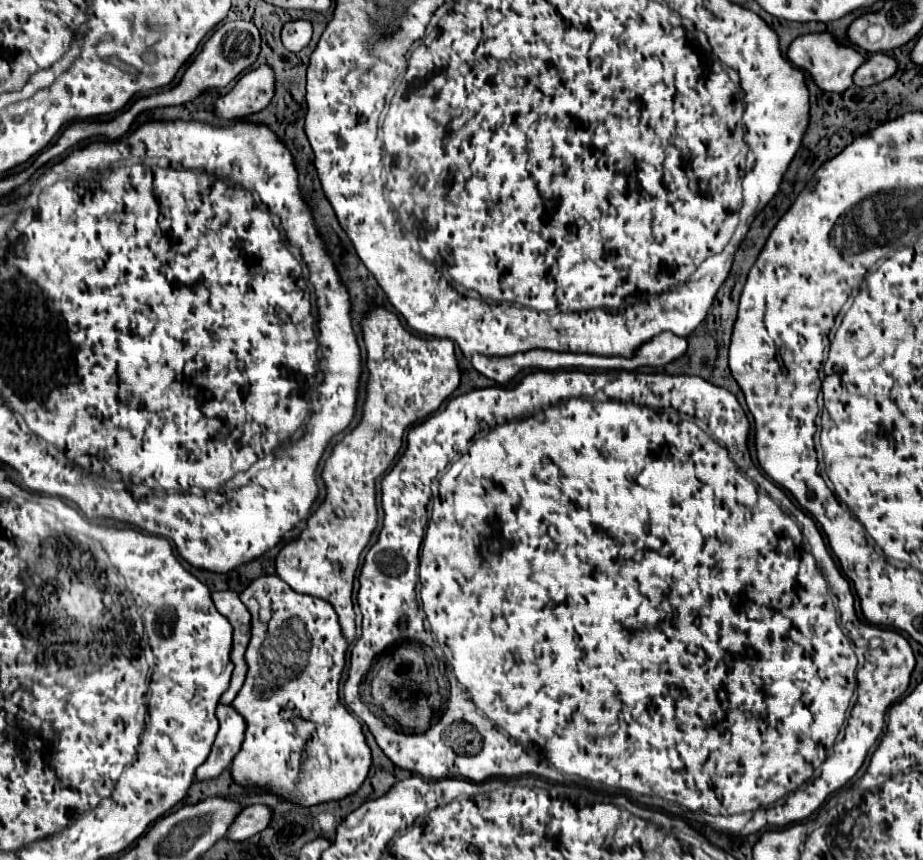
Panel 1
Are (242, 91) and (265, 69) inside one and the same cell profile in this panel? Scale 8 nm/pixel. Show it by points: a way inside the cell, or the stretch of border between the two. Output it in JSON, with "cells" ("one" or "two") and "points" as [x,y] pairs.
{"cells":"one","points":[[253,79]]}

